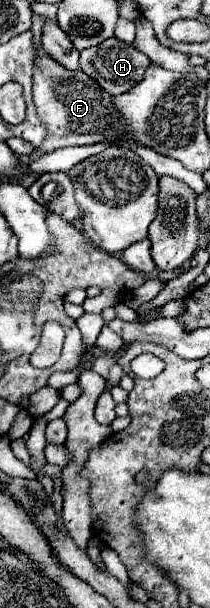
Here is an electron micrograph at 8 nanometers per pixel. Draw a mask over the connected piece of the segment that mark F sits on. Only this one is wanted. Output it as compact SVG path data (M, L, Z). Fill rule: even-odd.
M49 55L35 57L35 75L33 75L33 101L37 107L37 115L47 127L47 139L41 149L35 149L31 155L19 155L21 163L29 163L37 159L39 155L45 155L49 151L55 151L59 147L69 145L95 145L95 143L109 143L109 145L121 145L121 141L131 141L139 145L133 139L131 123L117 111L113 97L103 91L91 77L87 77L83 71L67 71L61 65L57 65Z

